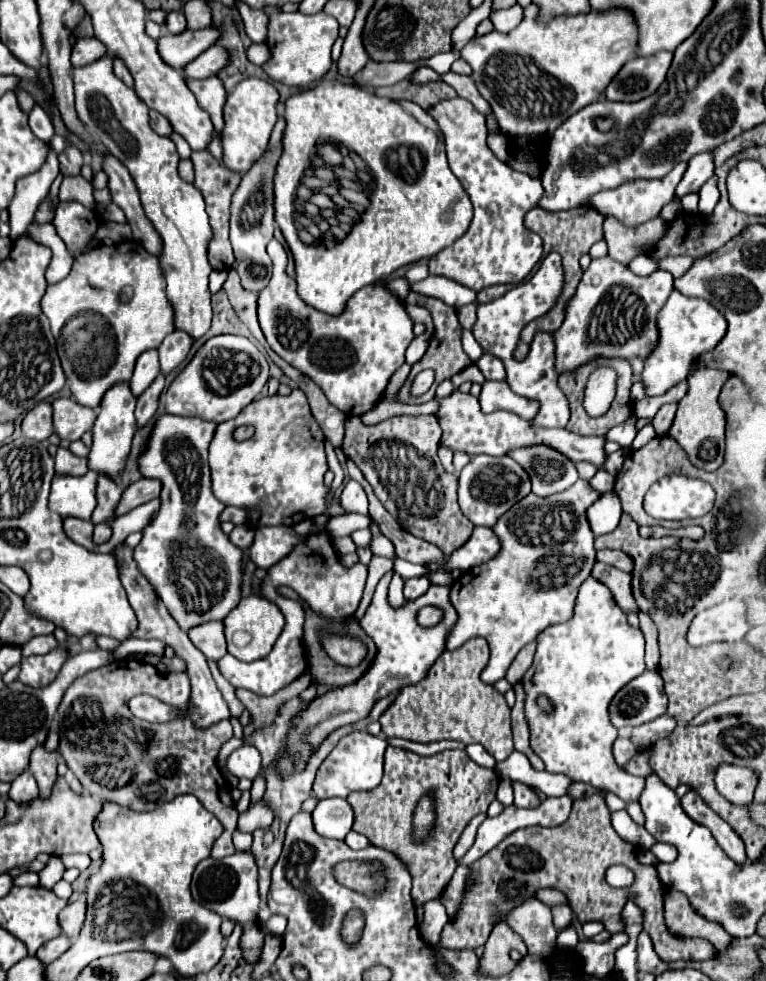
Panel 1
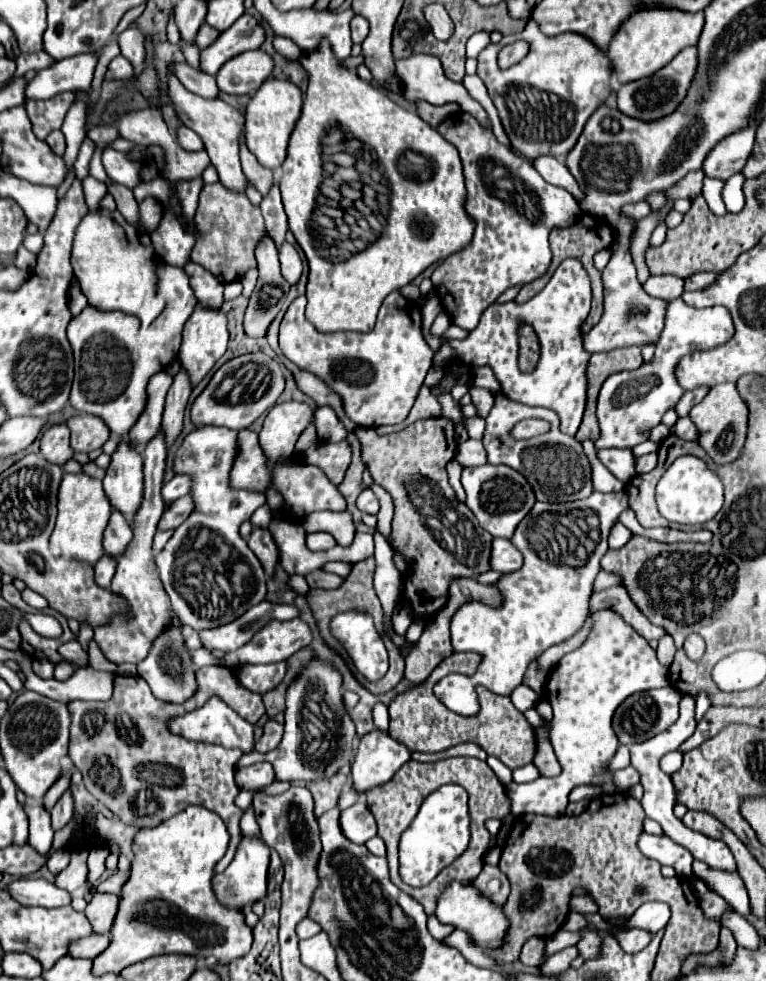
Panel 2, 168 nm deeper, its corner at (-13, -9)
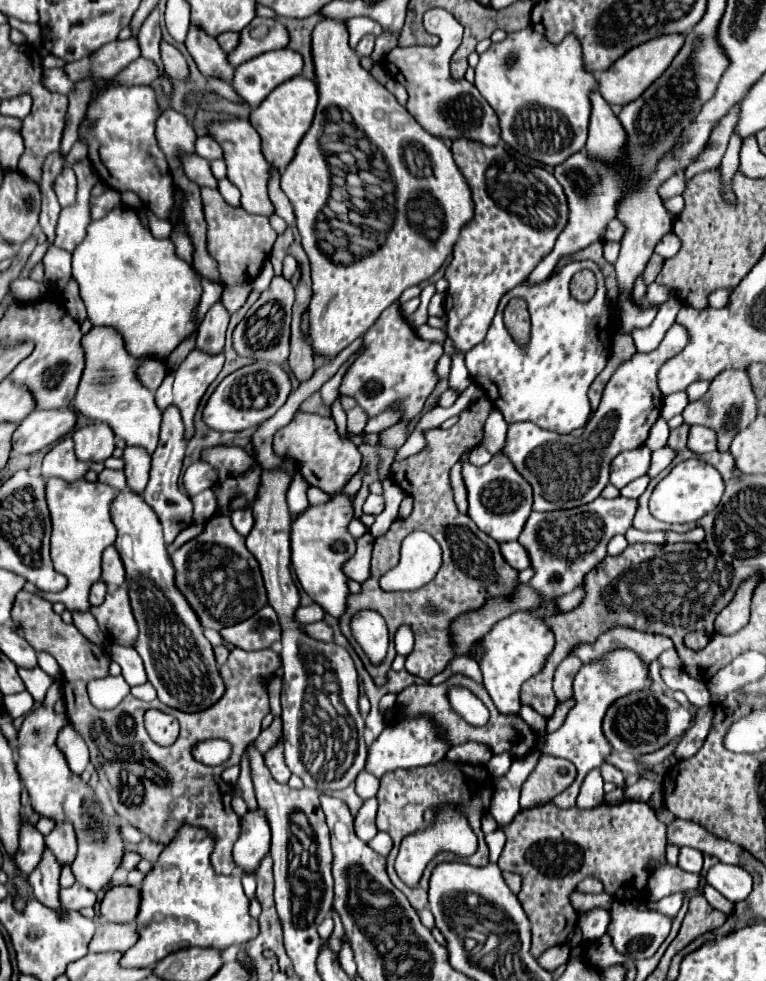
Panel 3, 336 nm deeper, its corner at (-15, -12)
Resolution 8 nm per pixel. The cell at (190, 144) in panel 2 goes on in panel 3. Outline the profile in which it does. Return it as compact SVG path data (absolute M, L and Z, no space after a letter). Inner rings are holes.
M200 136L200 138L196 138L196 154L202 156L202 158L206 158L206 160L222 158L220 146L218 146L210 136Z

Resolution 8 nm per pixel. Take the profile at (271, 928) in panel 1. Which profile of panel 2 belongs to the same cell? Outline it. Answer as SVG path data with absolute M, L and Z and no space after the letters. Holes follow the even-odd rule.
M310 919L300 921L300 925L298 925L298 937L302 937L302 939L308 939L308 937L320 933L320 931L322 931L322 927L316 921L310 921Z

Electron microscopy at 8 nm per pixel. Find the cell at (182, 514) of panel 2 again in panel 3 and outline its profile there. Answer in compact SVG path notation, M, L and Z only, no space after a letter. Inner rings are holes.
M204 490L196 494L192 498L192 504L194 504L194 516L192 516L194 524L206 522L212 516L212 512L216 512L216 498L212 496L212 490Z

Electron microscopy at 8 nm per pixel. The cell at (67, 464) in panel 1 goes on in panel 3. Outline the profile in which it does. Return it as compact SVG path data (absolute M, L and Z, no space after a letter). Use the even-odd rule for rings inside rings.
M104 468L100 474L98 474L98 480L102 484L108 484L108 486L114 486L118 490L126 490L126 476L122 470L108 470Z

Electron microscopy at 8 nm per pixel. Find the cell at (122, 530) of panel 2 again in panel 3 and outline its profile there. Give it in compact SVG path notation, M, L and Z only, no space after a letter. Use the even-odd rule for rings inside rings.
M114 544L104 550L104 556L102 556L102 580L112 588L124 584L124 580L126 580L126 570L124 570L122 558L120 558Z

